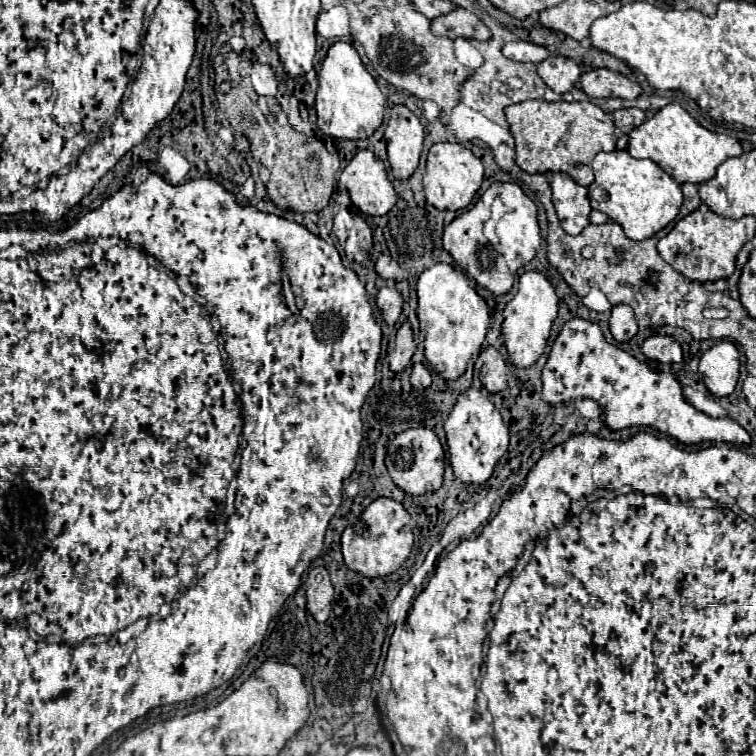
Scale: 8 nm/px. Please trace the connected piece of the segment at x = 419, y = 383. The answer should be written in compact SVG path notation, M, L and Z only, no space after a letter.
M413 364L411 384L415 388L429 388L431 386L431 374L429 374L429 370L423 364Z

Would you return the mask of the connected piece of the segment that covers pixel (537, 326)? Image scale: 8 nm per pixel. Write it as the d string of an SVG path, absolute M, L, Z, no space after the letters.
M525 272L519 278L519 290L513 296L513 300L505 306L503 310L503 338L505 338L505 348L509 352L509 360L519 366L519 368L529 368L537 362L537 358L543 354L553 320L557 318L557 294L549 280L539 274L539 272Z

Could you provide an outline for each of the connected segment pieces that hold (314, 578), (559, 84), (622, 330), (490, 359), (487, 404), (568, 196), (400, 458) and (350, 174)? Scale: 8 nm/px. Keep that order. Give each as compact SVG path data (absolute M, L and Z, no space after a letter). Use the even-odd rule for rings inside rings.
M323 566L313 568L305 580L305 596L307 596L307 610L313 614L317 622L327 622L331 616L331 600L333 600L333 586L329 582L329 572Z
M549 56L547 60L539 62L537 72L543 82L557 94L569 92L581 78L581 68L573 60L563 56Z
M625 304L613 306L611 318L609 318L609 328L611 328L611 334L617 342L631 340L637 334L637 322L635 322L633 310Z
M487 346L481 352L481 370L479 380L487 388L487 392L501 392L507 388L507 364L501 352L493 346Z
M469 388L463 394L459 394L457 404L453 406L449 418L445 420L445 432L453 472L459 480L467 484L481 484L489 480L495 464L507 452L509 446L509 430L503 424L501 414L489 400L487 392L477 388Z
M553 174L551 182L553 190L553 204L561 226L567 234L577 236L589 224L589 194L587 188L577 184L569 174Z
M411 428L397 434L395 440L387 448L385 464L393 482L407 494L413 494L413 496L427 494L427 492L439 490L443 484L445 452L437 434L431 428Z
M369 148L359 150L351 158L339 180L349 190L353 204L363 214L383 216L397 202L397 194L387 178L387 168L383 160L379 160Z

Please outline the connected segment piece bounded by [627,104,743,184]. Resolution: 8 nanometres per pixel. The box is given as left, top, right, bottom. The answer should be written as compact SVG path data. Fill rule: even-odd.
M669 104L655 112L643 126L635 128L629 134L629 148L627 152L633 158L647 158L659 164L677 184L693 182L703 184L715 176L715 170L721 162L725 162L731 156L741 156L743 148L741 142L727 134L709 132L703 126L699 126L687 110L683 110L679 104Z

